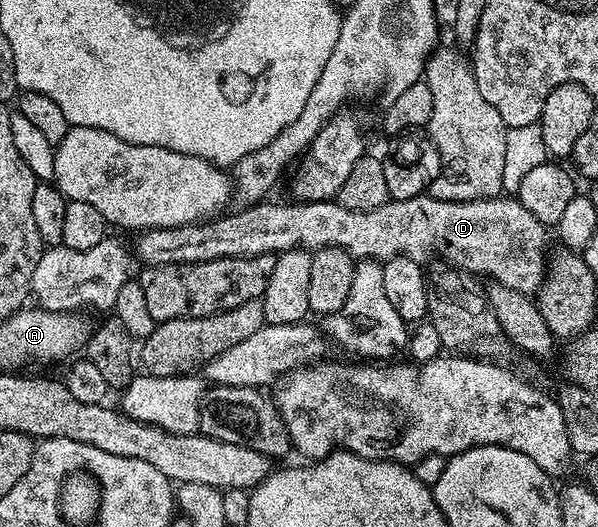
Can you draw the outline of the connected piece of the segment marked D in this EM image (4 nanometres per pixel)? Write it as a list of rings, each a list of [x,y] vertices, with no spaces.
[[[424,194],[417,198],[405,198],[404,200],[390,199],[385,206],[377,206],[377,210],[365,210],[364,212],[345,210],[345,206],[341,206],[335,200],[322,200],[321,202],[290,202],[291,204],[267,203],[268,202],[249,204],[240,207],[240,212],[228,211],[226,214],[219,214],[214,218],[200,220],[198,224],[186,224],[185,226],[173,226],[172,228],[149,228],[140,231],[138,233],[139,241],[133,244],[133,255],[140,265],[152,268],[153,266],[169,266],[170,264],[209,262],[210,260],[225,258],[226,256],[229,258],[249,258],[250,256],[260,256],[261,254],[269,254],[270,252],[278,254],[296,250],[314,250],[316,248],[340,248],[359,260],[377,260],[380,262],[392,260],[395,256],[408,256],[410,260],[427,262],[432,259],[430,256],[436,252],[436,254],[439,255],[436,257],[438,257],[440,261],[453,264],[456,268],[462,268],[464,272],[472,273],[479,278],[491,276],[487,278],[490,278],[496,284],[513,286],[513,290],[521,290],[528,294],[538,293],[539,287],[543,284],[543,277],[546,276],[549,267],[549,248],[547,252],[548,225],[542,224],[537,218],[533,218],[533,214],[529,214],[529,210],[525,210],[523,203],[511,194],[500,194],[498,196],[490,196],[489,198],[481,198],[480,200],[442,200],[441,198],[433,198],[429,194]]]

